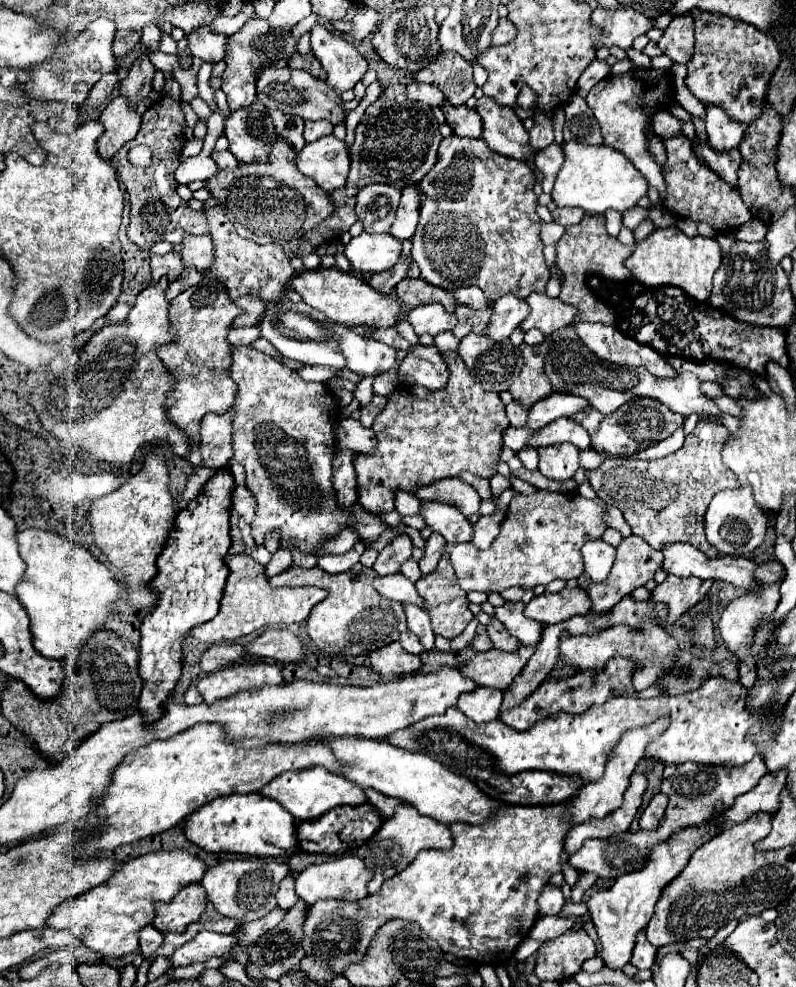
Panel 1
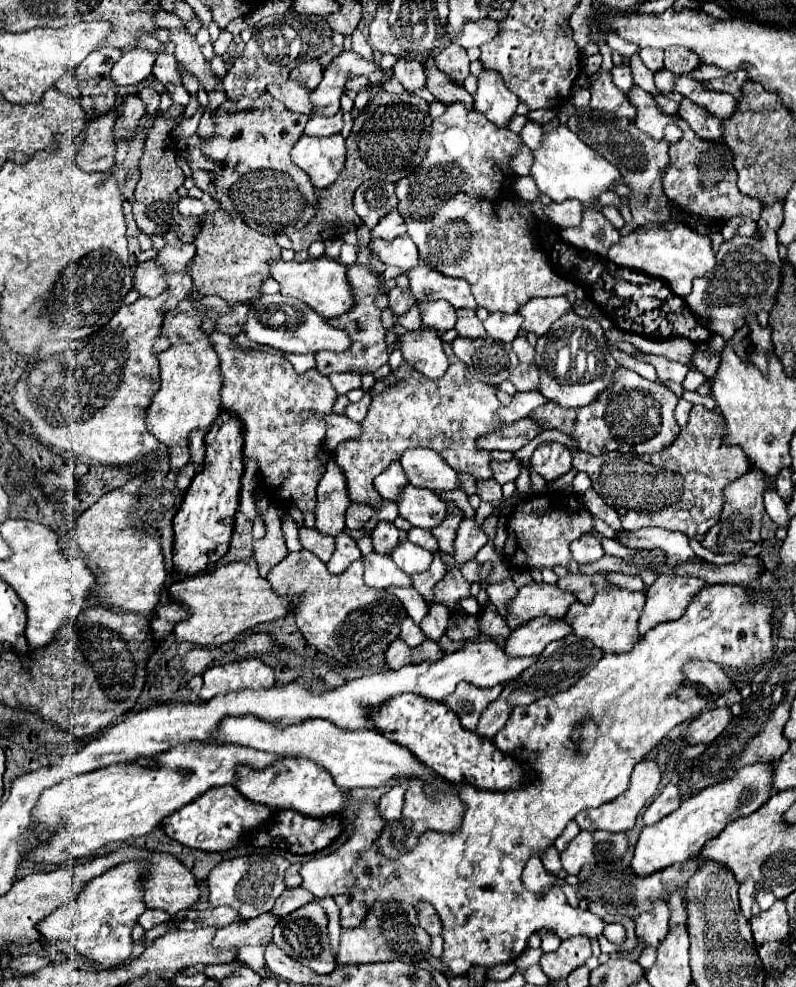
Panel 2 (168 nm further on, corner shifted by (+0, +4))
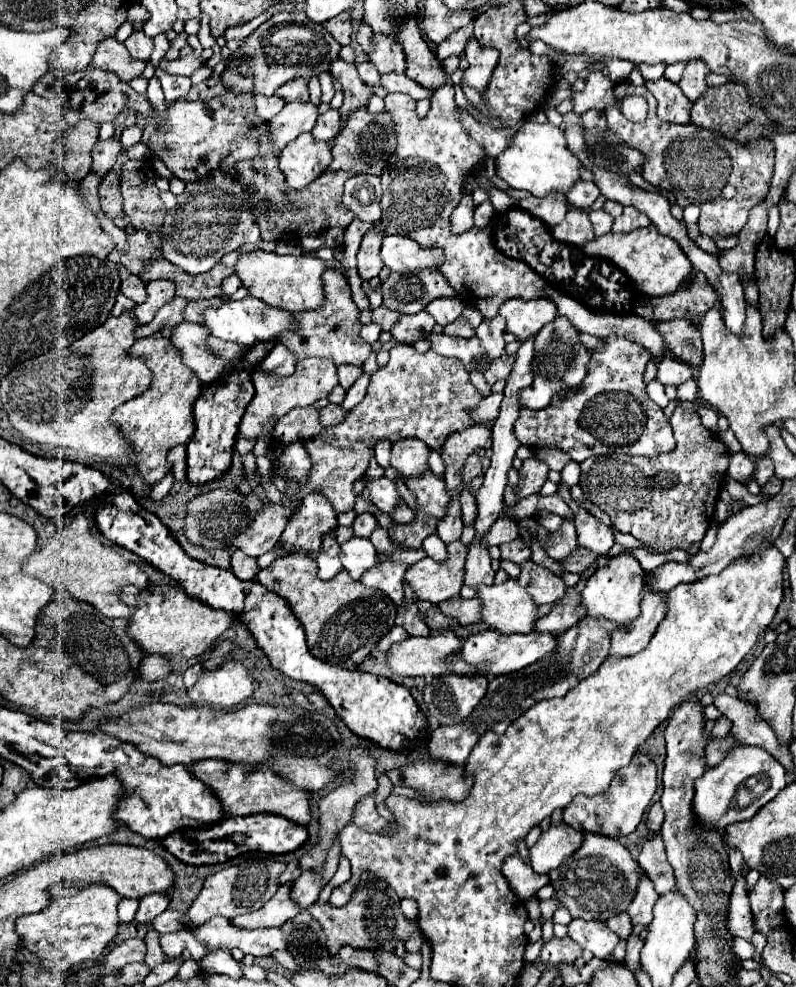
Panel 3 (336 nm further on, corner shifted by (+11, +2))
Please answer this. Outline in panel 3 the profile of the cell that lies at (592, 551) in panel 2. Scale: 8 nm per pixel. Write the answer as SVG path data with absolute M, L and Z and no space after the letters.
M565 521L557 531L549 533L549 543L547 543L545 551L551 559L559 561L559 559L571 555L575 549L577 549L577 533L575 533L573 523Z

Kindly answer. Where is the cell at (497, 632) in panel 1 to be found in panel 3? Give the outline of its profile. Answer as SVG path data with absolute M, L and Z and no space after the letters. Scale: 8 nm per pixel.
M453 597L449 601L441 601L437 607L441 609L441 613L455 617L465 627L481 621L481 601L477 597L473 597L473 599Z

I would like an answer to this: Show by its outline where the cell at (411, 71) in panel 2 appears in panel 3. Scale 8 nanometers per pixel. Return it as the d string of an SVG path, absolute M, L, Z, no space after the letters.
M385 33L371 35L369 61L379 69L379 73L405 73L405 53L401 45L393 37L385 37Z

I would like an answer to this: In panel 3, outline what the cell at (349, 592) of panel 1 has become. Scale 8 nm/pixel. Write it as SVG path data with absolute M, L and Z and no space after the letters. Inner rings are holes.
M289 555L275 559L267 569L259 571L257 581L271 593L281 595L291 603L293 613L305 627L307 645L313 657L331 663L333 651L343 655L369 655L377 641L389 633L395 621L397 607L385 593L369 589L359 581L353 581L345 569L329 581L317 577L317 563L309 555ZM313 643L339 643L339 645L315 645Z

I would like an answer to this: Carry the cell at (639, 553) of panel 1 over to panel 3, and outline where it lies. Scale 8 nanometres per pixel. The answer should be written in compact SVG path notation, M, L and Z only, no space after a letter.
M531 559L521 563L521 573L517 577L517 583L527 589L527 593L533 597L535 605L555 603L565 595L565 583L559 579L559 575L551 573L549 569L533 563Z

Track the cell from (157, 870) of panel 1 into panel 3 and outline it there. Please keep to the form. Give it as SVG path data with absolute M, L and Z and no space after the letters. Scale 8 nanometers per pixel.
M91 885L85 889L53 887L49 889L49 895L51 903L43 911L17 919L15 931L21 937L23 947L41 961L41 967L53 971L71 971L79 963L99 961L109 941L117 935L117 903L121 901L121 895L105 885Z

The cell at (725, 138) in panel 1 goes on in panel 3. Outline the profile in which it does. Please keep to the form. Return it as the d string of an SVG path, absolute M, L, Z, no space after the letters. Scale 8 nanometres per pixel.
M689 61L687 63L683 77L679 81L679 87L685 93L685 97L689 97L691 101L697 101L705 93L705 89L707 89L705 75L707 73L709 73L709 67L703 61Z

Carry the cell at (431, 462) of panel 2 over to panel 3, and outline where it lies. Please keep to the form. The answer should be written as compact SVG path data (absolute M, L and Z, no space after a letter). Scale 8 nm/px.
M421 439L395 441L391 447L391 467L403 477L417 477L429 469L427 445Z

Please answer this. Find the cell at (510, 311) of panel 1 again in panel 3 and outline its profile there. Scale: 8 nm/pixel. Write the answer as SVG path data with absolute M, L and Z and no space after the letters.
M499 315L493 319L483 319L483 323L477 327L477 337L489 359L497 359L503 355L505 347L503 333L505 333L505 319Z

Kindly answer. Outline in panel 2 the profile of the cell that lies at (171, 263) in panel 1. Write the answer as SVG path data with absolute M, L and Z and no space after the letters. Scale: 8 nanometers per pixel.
M148 259L144 263L138 263L138 269L134 273L134 285L140 295L156 297L166 289L164 275L166 271L154 259Z

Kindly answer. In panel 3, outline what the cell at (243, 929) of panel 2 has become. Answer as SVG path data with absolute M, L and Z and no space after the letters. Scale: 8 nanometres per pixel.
M291 883L279 887L279 891L261 907L259 911L235 917L231 923L243 929L257 929L257 927L277 927L285 921L291 921L301 911L299 905L291 899Z

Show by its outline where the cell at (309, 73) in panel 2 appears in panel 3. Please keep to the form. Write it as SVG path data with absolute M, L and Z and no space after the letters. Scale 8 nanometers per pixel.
M305 79L289 81L289 83L281 85L281 89L277 89L275 95L279 95L279 97L285 99L285 101L309 101L307 81L305 81Z

